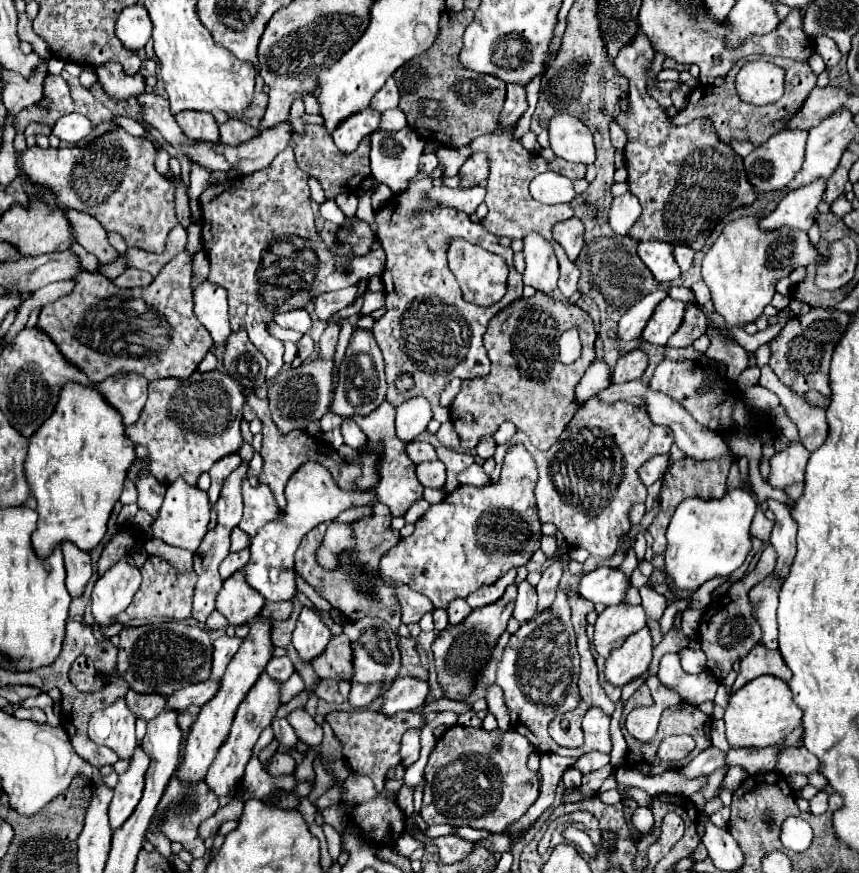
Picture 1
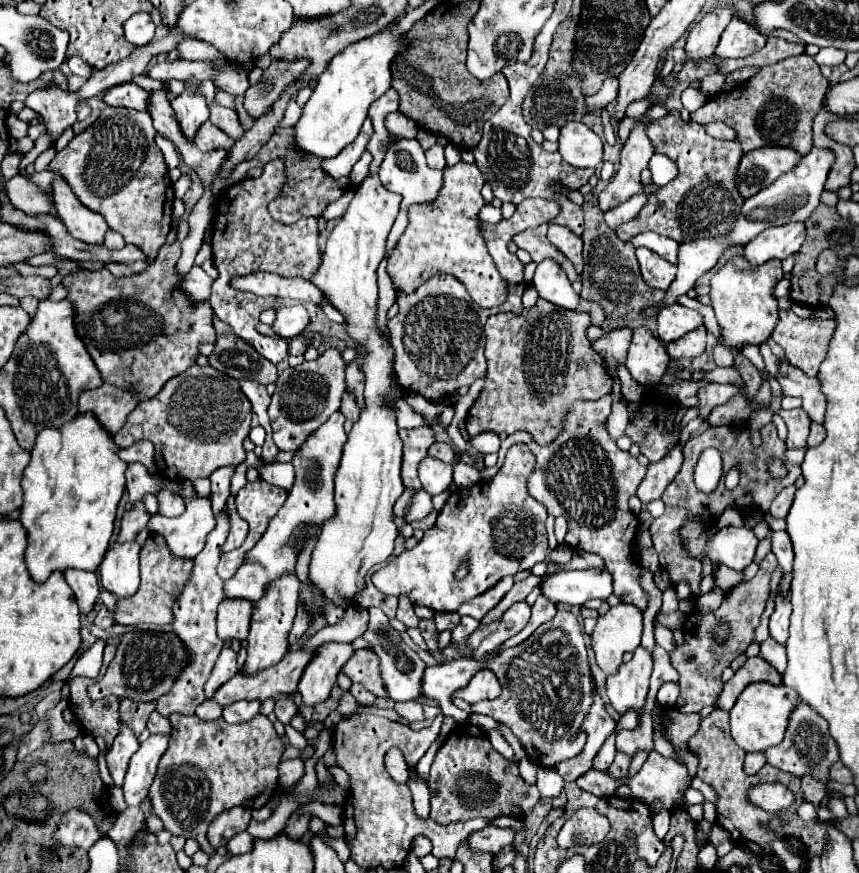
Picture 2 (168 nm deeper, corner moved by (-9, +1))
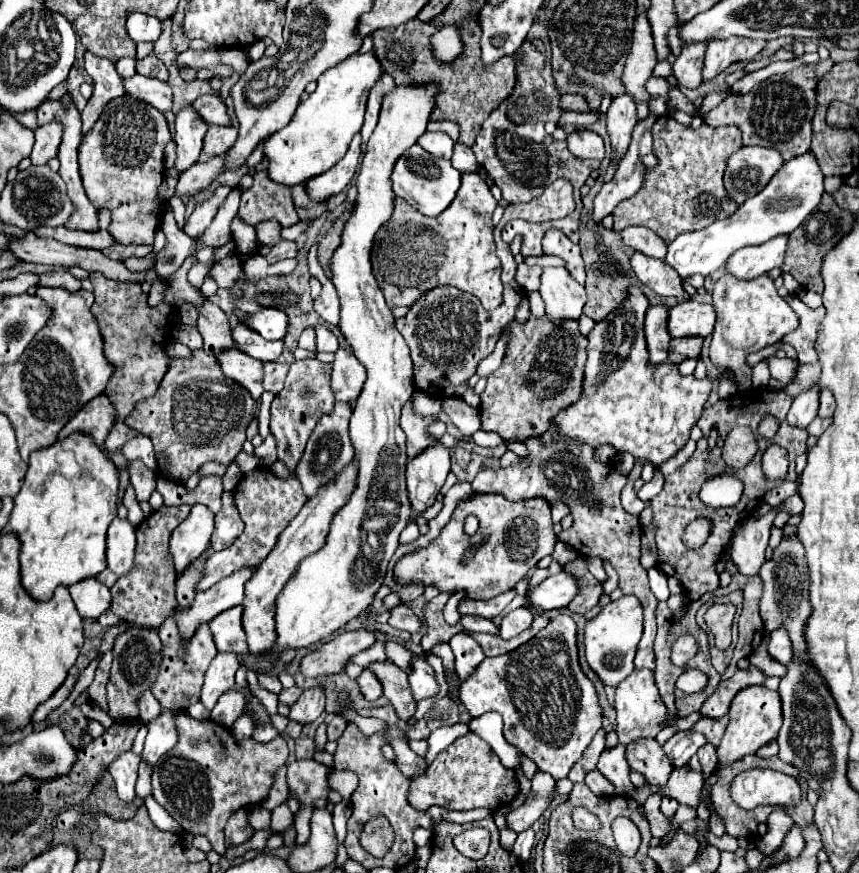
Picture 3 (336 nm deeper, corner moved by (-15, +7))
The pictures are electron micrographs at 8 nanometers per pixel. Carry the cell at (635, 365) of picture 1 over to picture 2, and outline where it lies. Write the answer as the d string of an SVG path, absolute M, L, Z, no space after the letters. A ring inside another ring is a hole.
M637 327L633 331L633 341L627 355L627 369L631 377L643 387L661 385L661 377L667 369L669 355L665 351L665 343L655 337L655 333L647 327Z

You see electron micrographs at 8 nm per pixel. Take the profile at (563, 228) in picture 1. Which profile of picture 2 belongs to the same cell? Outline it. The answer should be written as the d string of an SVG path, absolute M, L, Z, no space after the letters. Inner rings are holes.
M549 225L549 231L547 231L547 239L551 241L551 245L555 245L575 267L577 273L583 271L583 257L581 257L581 247L583 247L583 241L581 237L575 237L567 227L563 225Z

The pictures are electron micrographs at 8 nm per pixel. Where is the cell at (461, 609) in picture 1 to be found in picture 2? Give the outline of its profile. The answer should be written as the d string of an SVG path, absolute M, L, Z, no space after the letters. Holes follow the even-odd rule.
M461 617L461 623L451 631L451 647L465 657L473 657L473 647L469 645L469 637L479 627L479 621L473 617Z

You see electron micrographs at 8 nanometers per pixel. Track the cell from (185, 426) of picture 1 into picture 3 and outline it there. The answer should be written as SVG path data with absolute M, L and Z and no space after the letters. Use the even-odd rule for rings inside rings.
M195 349L189 359L175 359L159 391L139 403L125 423L139 433L153 437L159 475L185 483L203 463L217 461L229 465L245 443L245 429L257 415L257 401L239 383L227 379L219 361L203 349Z

